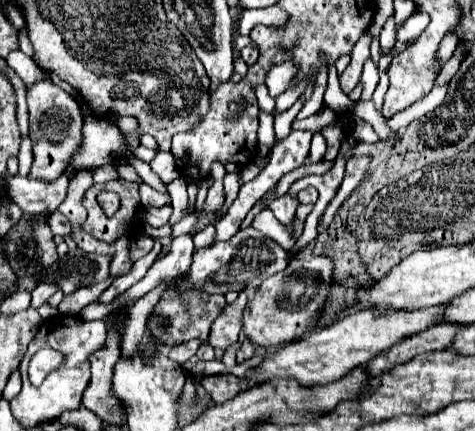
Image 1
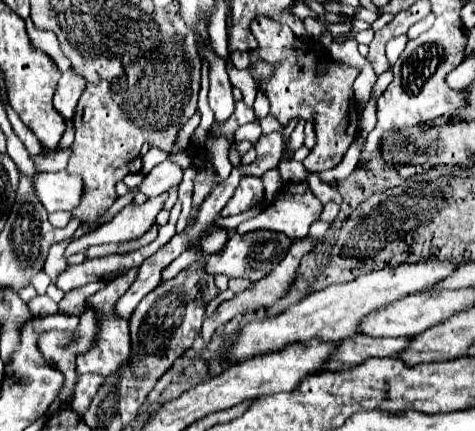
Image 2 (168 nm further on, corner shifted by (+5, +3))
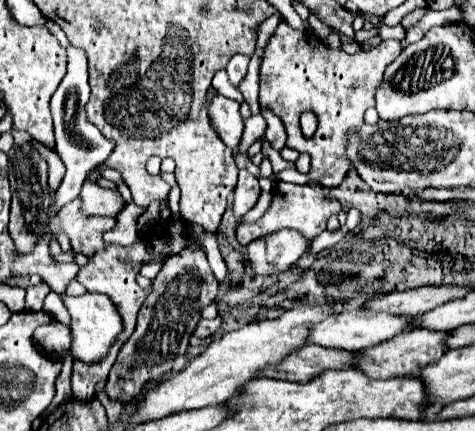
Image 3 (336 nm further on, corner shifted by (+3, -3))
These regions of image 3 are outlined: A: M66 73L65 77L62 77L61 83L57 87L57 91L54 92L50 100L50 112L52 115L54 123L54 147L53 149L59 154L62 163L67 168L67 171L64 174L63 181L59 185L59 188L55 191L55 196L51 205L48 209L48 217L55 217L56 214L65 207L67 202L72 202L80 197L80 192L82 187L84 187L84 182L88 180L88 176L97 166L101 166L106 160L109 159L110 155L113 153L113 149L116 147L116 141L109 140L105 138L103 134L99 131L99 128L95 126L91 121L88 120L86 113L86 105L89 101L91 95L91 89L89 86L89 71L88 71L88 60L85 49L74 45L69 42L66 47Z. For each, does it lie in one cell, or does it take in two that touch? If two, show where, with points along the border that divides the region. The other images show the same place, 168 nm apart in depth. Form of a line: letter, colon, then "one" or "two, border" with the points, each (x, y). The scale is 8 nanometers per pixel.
A: one

